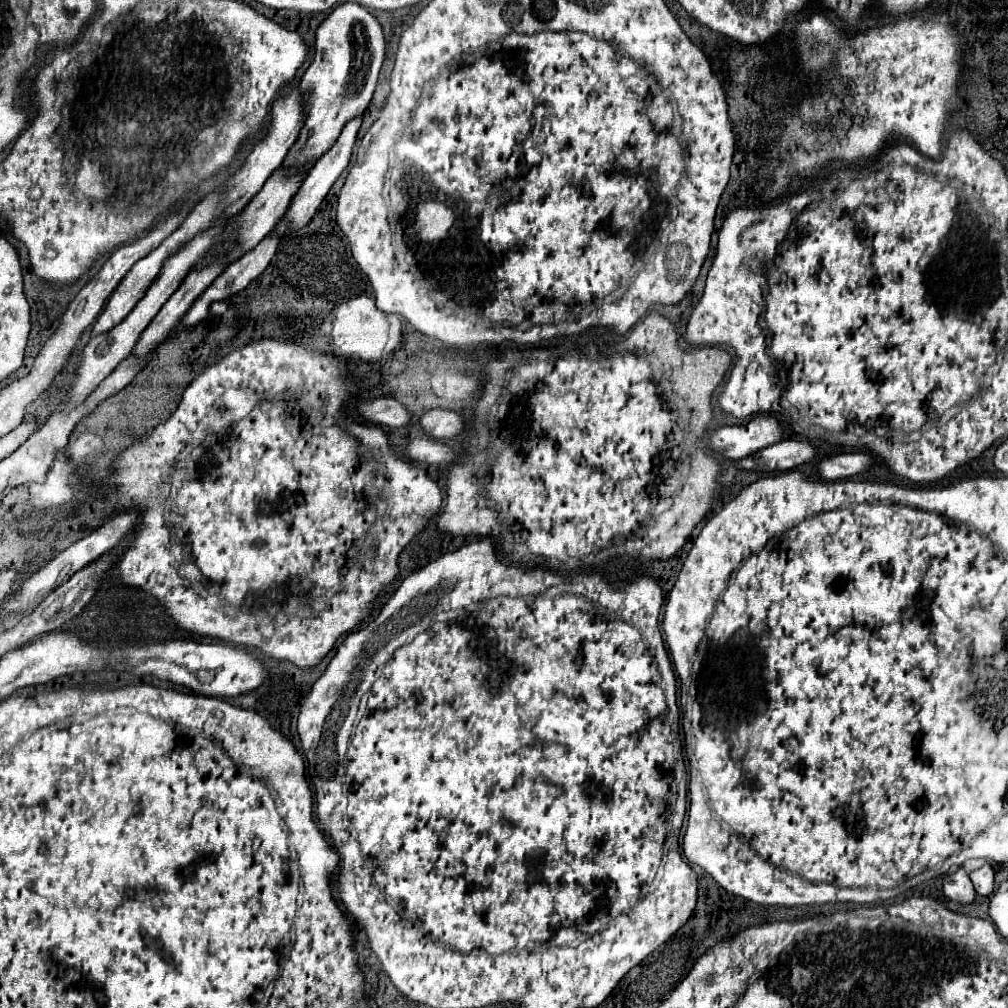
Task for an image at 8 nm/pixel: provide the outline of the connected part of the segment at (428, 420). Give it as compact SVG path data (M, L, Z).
M430 409L420 417L420 427L434 439L454 439L464 433L466 423L456 411Z

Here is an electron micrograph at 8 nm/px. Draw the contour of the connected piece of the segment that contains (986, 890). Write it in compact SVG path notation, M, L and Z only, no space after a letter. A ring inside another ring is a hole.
M988 863L984 867L980 867L980 869L974 869L970 873L970 879L972 879L974 889L976 889L978 895L986 897L986 895L990 895L994 891L994 871L992 871L992 867Z

